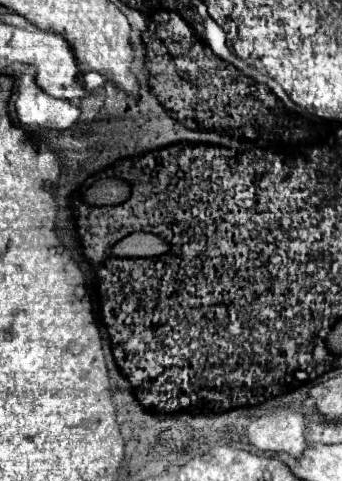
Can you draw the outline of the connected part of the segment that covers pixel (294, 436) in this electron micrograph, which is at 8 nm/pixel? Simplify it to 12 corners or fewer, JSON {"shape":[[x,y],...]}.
{"shape":[[277,410],[249,424],[247,438],[261,452],[301,458],[305,418]]}

